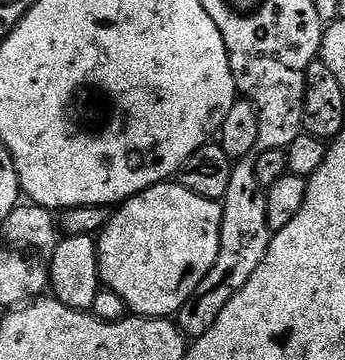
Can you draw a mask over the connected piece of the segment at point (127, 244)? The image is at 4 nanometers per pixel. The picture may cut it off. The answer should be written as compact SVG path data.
M176 181L149 187L147 191L141 191L121 204L97 236L101 286L123 299L135 316L147 319L177 316L188 297L196 293L196 285L200 285L212 265L216 265L216 257L220 253L221 228L222 209L215 200L200 197Z

